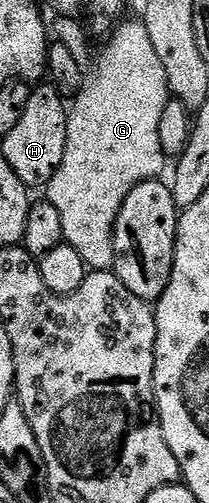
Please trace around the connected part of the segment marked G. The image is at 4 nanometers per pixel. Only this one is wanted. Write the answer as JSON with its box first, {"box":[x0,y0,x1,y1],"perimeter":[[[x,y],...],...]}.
{"box":[47,17,171,271],"perimeter":[[[57,17],[51,25],[56,40],[71,47],[71,55],[84,67],[84,77],[80,91],[71,101],[67,147],[63,163],[49,180],[47,200],[55,203],[59,211],[64,244],[75,247],[93,271],[112,270],[113,228],[123,199],[139,183],[161,175],[167,164],[159,147],[159,118],[171,99],[167,71],[163,71],[163,59],[151,44],[144,20],[124,21],[108,34],[109,42],[90,65],[93,53],[80,20]]]}

